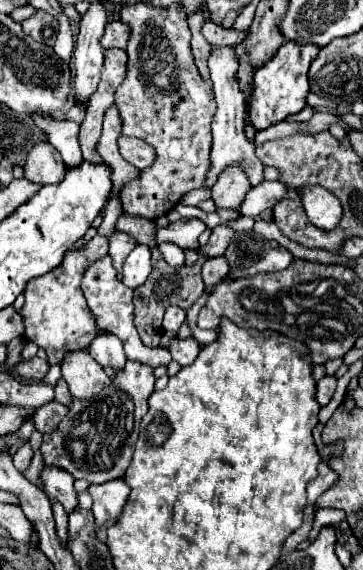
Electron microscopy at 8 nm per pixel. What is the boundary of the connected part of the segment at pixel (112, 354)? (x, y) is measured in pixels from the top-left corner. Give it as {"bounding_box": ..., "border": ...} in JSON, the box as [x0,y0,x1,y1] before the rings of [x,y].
{"bounding_box":[88,334,126,374],"border":[[[96,334],[96,338],[88,346],[88,354],[92,354],[92,358],[100,366],[112,368],[116,374],[124,368],[124,362],[126,362],[122,342],[114,334]]]}

